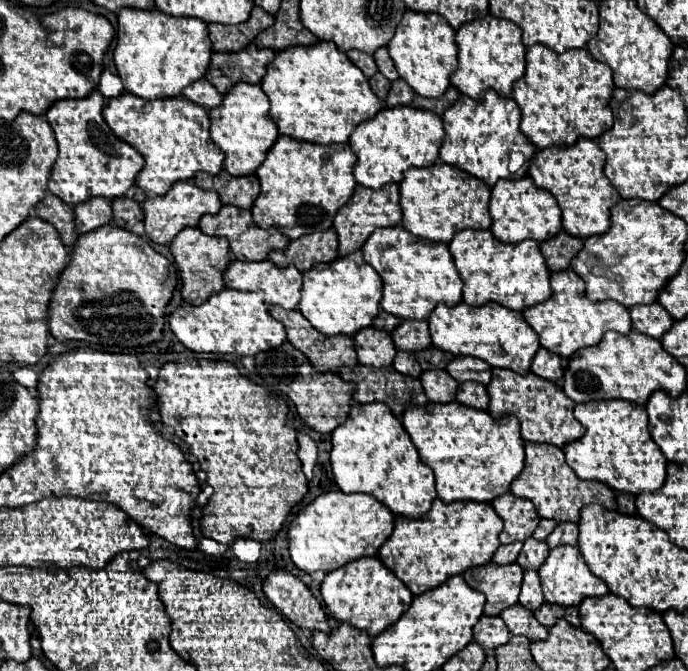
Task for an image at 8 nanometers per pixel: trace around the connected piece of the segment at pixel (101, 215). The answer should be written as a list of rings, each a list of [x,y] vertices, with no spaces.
[[[93,197],[93,201],[85,201],[85,205],[77,205],[75,209],[75,227],[77,233],[91,233],[103,225],[109,225],[113,221],[113,209],[111,201]]]

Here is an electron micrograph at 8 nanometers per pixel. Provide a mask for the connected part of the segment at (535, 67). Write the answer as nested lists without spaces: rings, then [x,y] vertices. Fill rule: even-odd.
[[[533,45],[527,49],[527,71],[513,87],[513,99],[521,107],[521,131],[537,147],[565,147],[581,137],[597,139],[613,127],[609,101],[613,97],[613,71],[599,63],[587,49],[571,49],[565,55]]]

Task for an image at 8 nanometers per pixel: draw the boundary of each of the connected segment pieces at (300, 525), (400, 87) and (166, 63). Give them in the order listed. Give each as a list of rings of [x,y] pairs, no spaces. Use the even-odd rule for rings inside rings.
[[[329,491],[309,503],[289,527],[289,551],[293,563],[305,573],[331,573],[359,557],[375,557],[379,547],[393,533],[395,515],[371,495],[347,495]]]
[[[397,79],[393,85],[391,85],[391,91],[389,91],[389,97],[387,97],[387,107],[399,107],[399,105],[409,105],[415,97],[415,91],[403,81],[403,79]]]
[[[121,9],[117,17],[119,29],[113,57],[127,93],[147,101],[179,97],[187,85],[205,75],[213,55],[205,23],[191,17],[171,17],[159,9]]]

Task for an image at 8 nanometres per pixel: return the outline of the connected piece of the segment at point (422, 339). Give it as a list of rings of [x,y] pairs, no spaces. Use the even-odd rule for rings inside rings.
[[[403,321],[393,333],[393,343],[399,351],[423,351],[431,345],[427,321]]]

